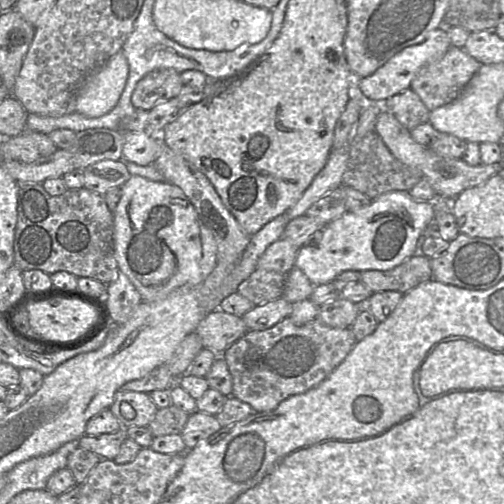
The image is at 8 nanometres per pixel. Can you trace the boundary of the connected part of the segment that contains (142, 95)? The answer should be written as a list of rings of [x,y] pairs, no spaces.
[[[155,69],[138,81],[131,102],[136,109],[151,109],[161,102],[177,97],[183,85],[180,73],[174,69]]]

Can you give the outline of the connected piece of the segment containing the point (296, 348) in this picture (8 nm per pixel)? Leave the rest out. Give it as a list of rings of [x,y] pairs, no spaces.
[[[286,317],[269,329],[248,331],[221,356],[232,376],[232,396],[249,404],[257,412],[267,412],[274,410],[284,399],[304,393],[322,382],[340,365],[356,342],[351,328],[333,328],[318,320],[296,325]]]

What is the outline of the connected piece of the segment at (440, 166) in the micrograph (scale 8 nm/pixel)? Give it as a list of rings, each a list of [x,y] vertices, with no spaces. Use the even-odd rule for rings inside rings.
[[[382,109],[376,121],[375,132],[384,141],[392,155],[407,166],[419,169],[436,192],[436,197],[452,201],[462,191],[481,185],[503,167],[503,162],[471,166],[461,159],[444,157],[436,154],[429,147],[417,143],[394,115]]]

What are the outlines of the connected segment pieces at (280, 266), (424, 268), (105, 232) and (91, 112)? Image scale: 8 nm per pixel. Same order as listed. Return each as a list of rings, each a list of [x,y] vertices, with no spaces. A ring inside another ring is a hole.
[[[285,237],[270,244],[259,257],[256,269],[287,274],[295,263],[299,248]]]
[[[417,253],[389,270],[366,270],[360,280],[373,293],[398,291],[405,294],[422,282],[432,279],[430,258]]]
[[[41,183],[20,184],[14,264],[22,271],[41,270],[49,275],[66,271],[78,278],[89,277],[105,284],[113,282],[119,268],[114,249],[113,212],[104,195],[82,187],[51,196]]]
[[[120,50],[83,80],[74,99],[74,112],[88,117],[110,112],[119,101],[128,72],[127,60]]]

